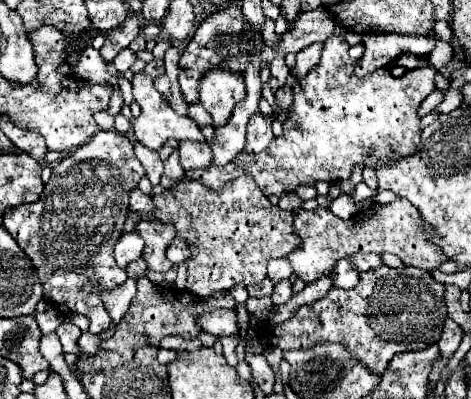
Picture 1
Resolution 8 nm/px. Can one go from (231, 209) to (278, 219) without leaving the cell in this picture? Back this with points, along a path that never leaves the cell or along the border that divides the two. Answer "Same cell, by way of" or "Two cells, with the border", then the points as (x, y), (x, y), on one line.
Same cell, by way of (243, 214)

